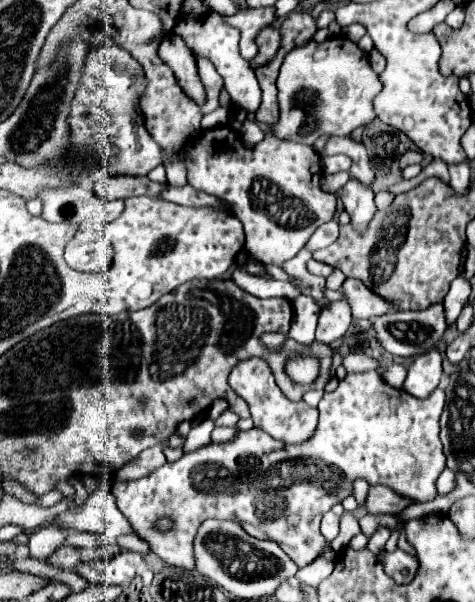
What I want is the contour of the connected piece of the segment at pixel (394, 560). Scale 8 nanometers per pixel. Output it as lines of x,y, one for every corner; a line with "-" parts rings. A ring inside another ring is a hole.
396,550
392,554
384,552
380,560
384,564
384,572
396,584
408,584
408,582
412,582
412,576
416,576
418,562
412,556
408,556
406,552
402,552
402,550

